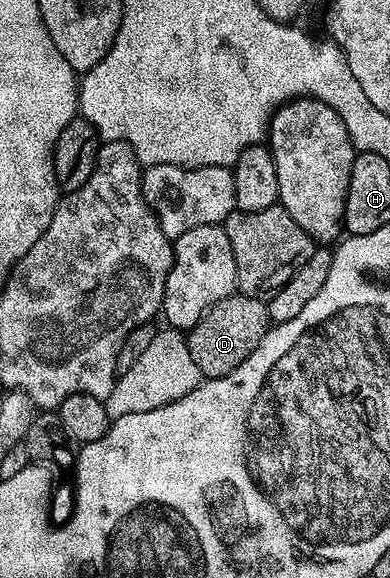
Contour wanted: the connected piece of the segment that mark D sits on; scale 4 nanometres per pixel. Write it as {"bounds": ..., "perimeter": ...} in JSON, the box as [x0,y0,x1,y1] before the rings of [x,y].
{"bounds":[188,292,271,378],"perimeter":[[[234,292],[231,296],[219,300],[219,304],[210,308],[201,317],[199,324],[195,324],[192,330],[188,331],[191,360],[195,360],[195,368],[199,368],[205,378],[222,378],[235,372],[235,368],[239,368],[239,364],[243,364],[243,360],[247,360],[247,356],[251,356],[255,348],[259,348],[269,329],[271,323],[268,305],[262,299]]]}

